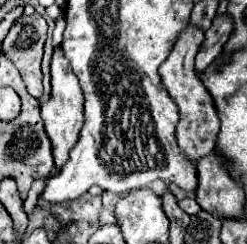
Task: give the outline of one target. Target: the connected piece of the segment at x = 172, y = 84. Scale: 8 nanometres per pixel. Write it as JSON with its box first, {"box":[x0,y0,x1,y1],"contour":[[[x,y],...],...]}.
{"box":[159,24,219,162],"contour":[[[189,24],[185,30],[179,32],[179,38],[177,38],[169,58],[159,68],[165,88],[169,90],[171,98],[179,106],[179,116],[181,116],[181,120],[177,124],[179,148],[189,156],[191,162],[197,162],[197,158],[211,154],[215,150],[215,142],[217,142],[217,134],[219,134],[219,116],[213,106],[213,98],[209,96],[207,88],[203,86],[203,82],[199,80],[199,76],[193,68],[193,58],[199,52],[201,42],[203,42],[203,30],[199,26]]]}

